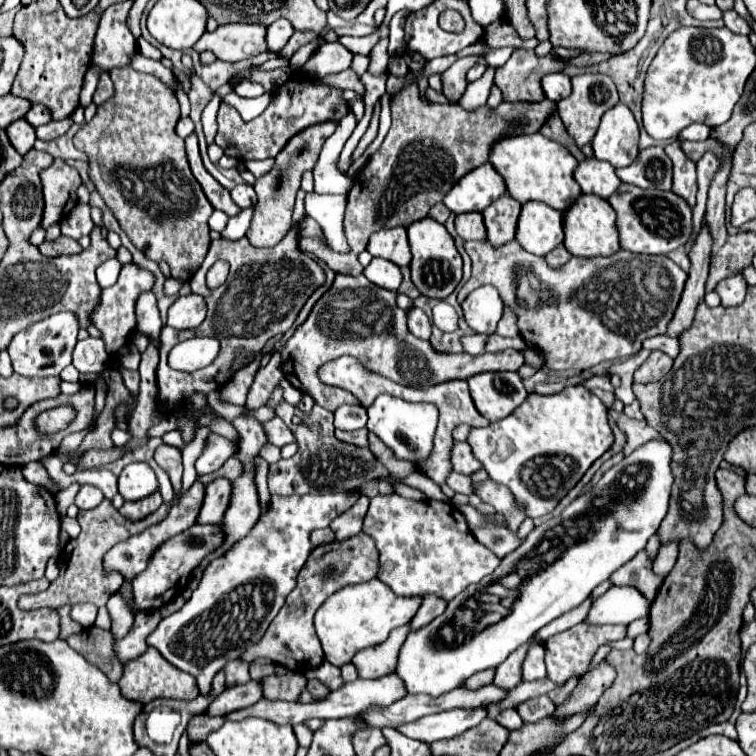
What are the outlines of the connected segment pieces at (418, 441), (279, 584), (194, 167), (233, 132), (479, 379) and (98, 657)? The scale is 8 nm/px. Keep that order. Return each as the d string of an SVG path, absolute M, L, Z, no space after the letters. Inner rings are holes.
M381 394L367 410L367 416L367 430L375 432L395 452L397 458L417 464L429 456L433 446L433 432L437 428L437 408L433 404L409 404L395 396Z
M349 492L271 496L267 510L251 532L227 550L223 558L213 560L205 568L191 600L179 612L163 618L147 636L147 644L157 648L175 668L193 674L201 696L209 696L213 676L227 662L239 658L247 646L259 642L283 608L285 598L295 588L299 570L313 550L313 544L309 546L309 534L329 526L359 496L361 492L353 496Z
M191 134L187 140L185 140L185 146L187 146L187 158L189 158L189 166L191 166L191 172L193 176L197 178L197 182L201 184L207 200L211 202L211 206L215 210L221 210L225 212L227 216L237 216L241 212L241 208L231 200L229 196L229 190L225 190L203 166L201 162L201 156L199 156L199 144L197 144L197 136Z
M293 72L277 92L273 92L271 104L265 108L261 116L257 116L251 122L243 122L239 112L233 106L221 106L217 114L219 130L215 136L215 144L225 150L227 156L237 158L241 162L247 160L265 160L265 158L275 158L283 146L301 130L321 124L321 122L337 122L341 116L349 112L349 104L343 98L343 90L321 84L317 80L309 80L309 76Z
M487 372L467 378L475 408L489 422L509 416L525 398L527 390L517 372Z
M85 628L81 634L69 636L67 642L69 646L79 652L81 656L85 656L85 660L101 670L105 670L105 676L111 682L119 682L121 674L123 674L123 666L121 662L115 658L113 652L113 636L109 636L111 632L105 632L101 628Z

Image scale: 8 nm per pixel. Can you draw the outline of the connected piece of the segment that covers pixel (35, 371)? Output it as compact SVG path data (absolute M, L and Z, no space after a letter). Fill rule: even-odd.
M61 312L53 314L19 334L9 344L9 356L11 356L11 366L17 374L27 376L27 378L45 378L45 376L59 376L59 372L71 364L71 354L77 344L77 332L79 324L75 314L71 312Z

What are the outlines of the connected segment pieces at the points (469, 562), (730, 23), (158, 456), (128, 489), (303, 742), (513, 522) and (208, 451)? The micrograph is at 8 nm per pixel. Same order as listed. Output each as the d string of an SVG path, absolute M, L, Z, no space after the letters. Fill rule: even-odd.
M379 494L371 498L363 532L375 540L379 550L381 568L377 578L389 584L397 596L437 594L449 602L469 584L493 574L501 564L499 556L475 540L463 514L449 502Z
M735 10L723 12L723 22L725 22L725 26L727 26L731 32L735 32L735 34L741 34L741 36L749 36L749 34L751 34L747 22L745 22Z
M161 444L155 450L155 462L171 476L173 488L175 488L175 492L179 492L181 490L181 474L183 474L183 464L181 464L179 450L175 446Z
M133 462L119 474L119 494L125 500L141 500L159 488L155 472L145 462Z
M299 724L299 726L295 726L293 730L295 730L295 736L297 736L297 740L299 740L299 746L309 748L311 738L313 738L313 732L311 732L311 730L309 730L305 724Z
M485 480L485 482L479 482L479 484L473 484L473 492L487 504L491 504L497 512L503 512L505 518L507 518L507 524L512 531L517 531L520 524L525 520L523 512L517 510L517 504L511 496L511 492L493 482L493 480Z
M209 434L201 456L195 462L195 470L197 474L209 474L219 470L237 450L237 442L227 440L219 434Z

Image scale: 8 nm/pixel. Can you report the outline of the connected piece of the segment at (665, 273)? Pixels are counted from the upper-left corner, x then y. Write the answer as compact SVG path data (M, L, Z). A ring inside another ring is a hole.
M489 240L465 242L465 252L473 262L473 272L469 282L459 290L457 300L463 302L471 290L483 284L495 286L503 298L503 304L517 312L517 326L521 330L521 336L539 346L541 354L545 356L545 366L551 370L573 368L577 372L583 372L597 366L599 362L611 362L637 354L645 338L667 332L667 324L673 318L687 278L687 272L683 272L667 256L643 256L623 250L605 258L573 256L561 268L551 268L541 256L525 252L515 240L503 244L501 248L493 248ZM521 274L529 274L527 278L531 286L521 288Z

